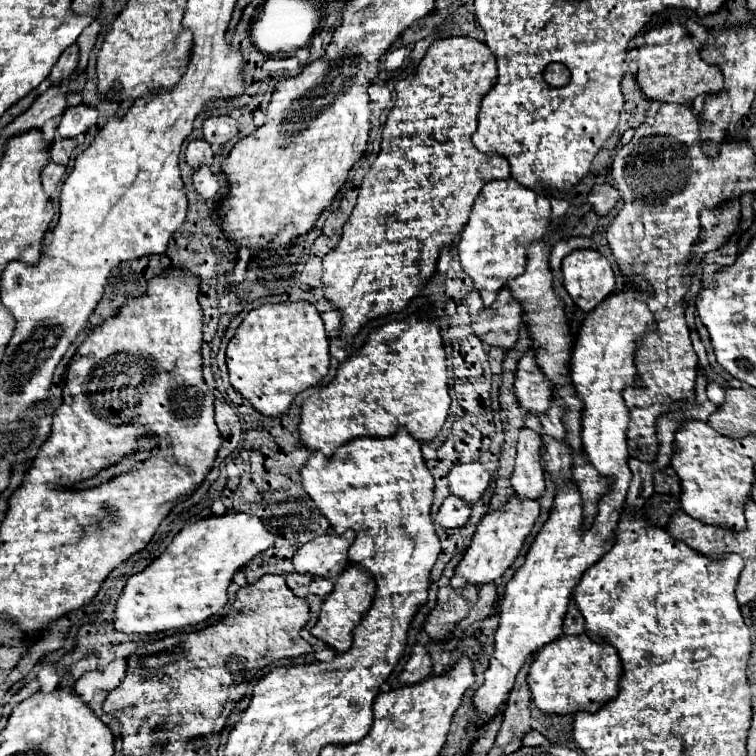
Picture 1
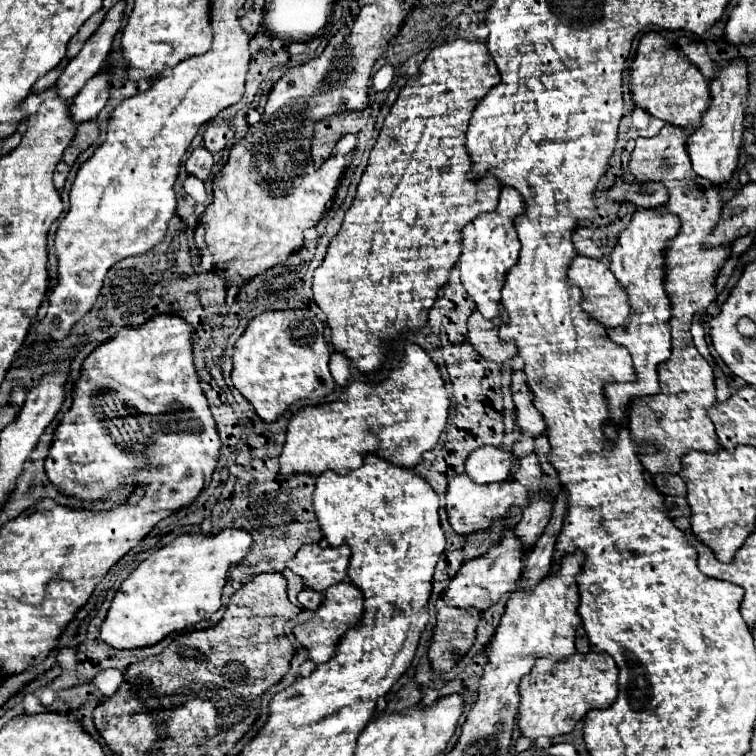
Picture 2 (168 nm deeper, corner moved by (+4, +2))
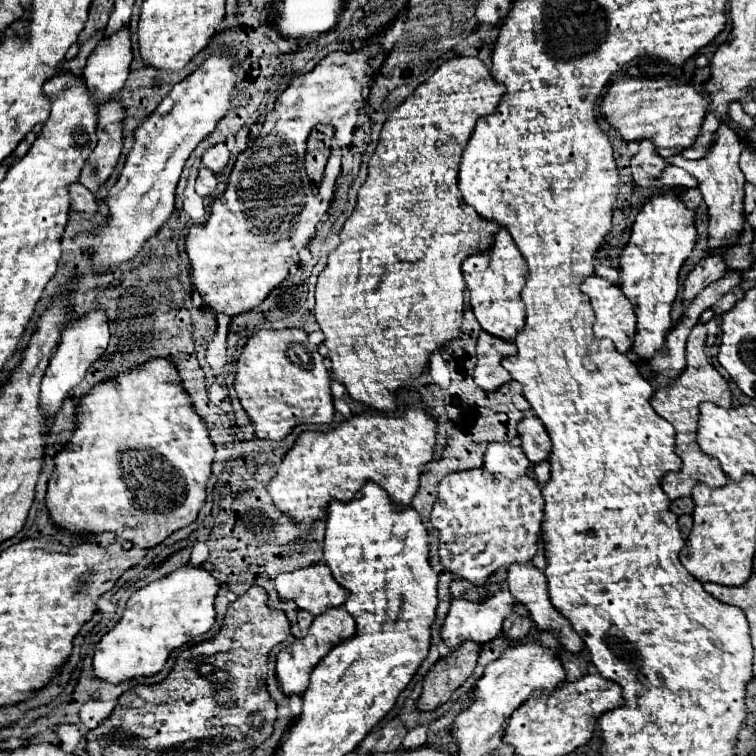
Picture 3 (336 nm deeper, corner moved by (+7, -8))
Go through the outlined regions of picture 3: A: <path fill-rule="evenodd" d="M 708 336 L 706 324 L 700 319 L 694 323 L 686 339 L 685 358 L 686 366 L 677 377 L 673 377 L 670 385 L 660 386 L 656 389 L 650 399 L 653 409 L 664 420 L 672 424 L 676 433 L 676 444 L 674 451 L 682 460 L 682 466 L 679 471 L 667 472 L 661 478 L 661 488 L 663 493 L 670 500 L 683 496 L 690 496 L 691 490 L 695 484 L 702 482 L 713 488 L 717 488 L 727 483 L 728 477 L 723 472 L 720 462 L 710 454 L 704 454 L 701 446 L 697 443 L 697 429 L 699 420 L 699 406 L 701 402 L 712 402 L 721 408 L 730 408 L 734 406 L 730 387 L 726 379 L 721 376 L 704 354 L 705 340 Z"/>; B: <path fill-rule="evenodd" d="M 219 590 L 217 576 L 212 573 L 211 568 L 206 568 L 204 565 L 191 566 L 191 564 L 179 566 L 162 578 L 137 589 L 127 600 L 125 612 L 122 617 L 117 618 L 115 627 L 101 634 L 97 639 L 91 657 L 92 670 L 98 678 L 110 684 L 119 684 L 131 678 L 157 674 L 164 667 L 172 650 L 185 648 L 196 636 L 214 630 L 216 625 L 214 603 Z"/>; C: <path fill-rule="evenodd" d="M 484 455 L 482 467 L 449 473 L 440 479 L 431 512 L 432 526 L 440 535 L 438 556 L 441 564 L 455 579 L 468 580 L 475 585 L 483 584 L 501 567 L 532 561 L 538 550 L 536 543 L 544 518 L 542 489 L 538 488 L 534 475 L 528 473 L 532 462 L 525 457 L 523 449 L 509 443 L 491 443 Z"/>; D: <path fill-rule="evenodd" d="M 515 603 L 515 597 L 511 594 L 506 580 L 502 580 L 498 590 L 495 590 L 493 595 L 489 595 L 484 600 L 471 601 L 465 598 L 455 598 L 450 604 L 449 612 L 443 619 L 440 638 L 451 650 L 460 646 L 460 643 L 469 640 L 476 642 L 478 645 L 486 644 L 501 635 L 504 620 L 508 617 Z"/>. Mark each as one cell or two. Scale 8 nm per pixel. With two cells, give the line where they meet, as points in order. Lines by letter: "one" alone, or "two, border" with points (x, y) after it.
A: one
B: one
C: two, border (481, 469), (494, 476), (507, 477), (512, 480), (527, 473)
D: one

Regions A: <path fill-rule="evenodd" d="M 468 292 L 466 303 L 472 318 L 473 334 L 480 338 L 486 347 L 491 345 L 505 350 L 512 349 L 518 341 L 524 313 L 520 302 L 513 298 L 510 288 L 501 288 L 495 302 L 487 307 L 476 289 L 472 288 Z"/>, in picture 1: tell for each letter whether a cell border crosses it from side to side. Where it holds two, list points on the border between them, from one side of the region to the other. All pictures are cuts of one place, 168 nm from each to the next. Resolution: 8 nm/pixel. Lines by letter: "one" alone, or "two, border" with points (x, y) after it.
A: one

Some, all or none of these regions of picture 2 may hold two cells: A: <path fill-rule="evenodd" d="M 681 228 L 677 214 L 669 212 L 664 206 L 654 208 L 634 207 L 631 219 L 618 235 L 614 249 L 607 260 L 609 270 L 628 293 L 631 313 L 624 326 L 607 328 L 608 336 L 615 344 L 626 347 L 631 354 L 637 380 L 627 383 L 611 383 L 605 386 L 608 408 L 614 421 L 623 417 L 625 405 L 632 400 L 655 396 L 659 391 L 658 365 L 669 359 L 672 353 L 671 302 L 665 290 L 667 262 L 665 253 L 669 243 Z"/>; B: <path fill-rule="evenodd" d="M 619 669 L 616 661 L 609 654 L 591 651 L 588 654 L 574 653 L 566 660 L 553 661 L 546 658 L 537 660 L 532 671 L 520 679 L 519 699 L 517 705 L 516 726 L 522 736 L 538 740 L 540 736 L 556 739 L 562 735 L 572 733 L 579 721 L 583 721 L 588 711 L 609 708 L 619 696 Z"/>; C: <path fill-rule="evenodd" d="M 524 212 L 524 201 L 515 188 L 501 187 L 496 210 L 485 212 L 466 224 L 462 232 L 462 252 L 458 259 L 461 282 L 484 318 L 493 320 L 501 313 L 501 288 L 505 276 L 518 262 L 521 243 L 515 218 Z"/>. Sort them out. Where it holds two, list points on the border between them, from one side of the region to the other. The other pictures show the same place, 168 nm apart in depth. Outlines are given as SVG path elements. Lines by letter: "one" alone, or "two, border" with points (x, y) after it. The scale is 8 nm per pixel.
A: one
B: one
C: one

